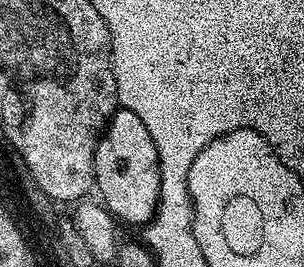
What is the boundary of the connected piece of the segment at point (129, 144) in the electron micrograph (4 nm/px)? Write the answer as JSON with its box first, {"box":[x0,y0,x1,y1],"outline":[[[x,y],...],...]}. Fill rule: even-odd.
{"box":[93,107,161,225],"outline":[[[122,107],[113,113],[97,143],[93,175],[96,191],[101,191],[100,199],[118,221],[148,225],[157,213],[161,175],[155,142],[151,142],[151,134],[147,134],[147,126],[139,114],[131,114],[129,108]]]}

